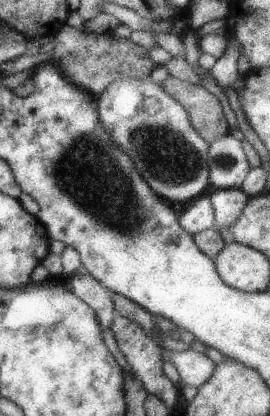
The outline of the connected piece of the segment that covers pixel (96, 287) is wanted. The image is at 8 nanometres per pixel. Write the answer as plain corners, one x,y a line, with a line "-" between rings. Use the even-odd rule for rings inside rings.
73,274
69,280
69,288
71,293
91,307
100,327
110,330
115,316
114,306
109,295
111,292
91,275

